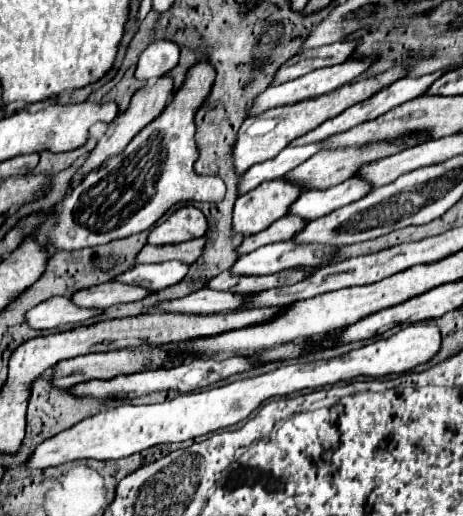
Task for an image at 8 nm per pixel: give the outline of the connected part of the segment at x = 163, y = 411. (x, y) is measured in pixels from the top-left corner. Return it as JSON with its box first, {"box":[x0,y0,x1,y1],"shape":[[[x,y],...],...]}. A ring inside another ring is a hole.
{"box":[27,323,441,469],"shape":[[[413,323],[403,327],[399,333],[385,341],[369,343],[361,349],[349,351],[341,357],[329,361],[311,361],[311,363],[287,363],[279,365],[275,371],[257,375],[243,381],[233,381],[223,387],[211,387],[195,393],[183,393],[171,401],[159,405],[119,405],[105,409],[93,417],[83,419],[75,427],[43,441],[37,451],[27,461],[27,469],[45,469],[77,459],[123,459],[143,449],[161,443],[175,443],[195,439],[225,427],[231,427],[249,417],[265,399],[277,395],[289,395],[301,389],[317,389],[335,385],[339,381],[349,381],[359,375],[365,377],[383,377],[391,373],[407,373],[417,365],[433,359],[441,349],[441,331],[431,323]]]}

